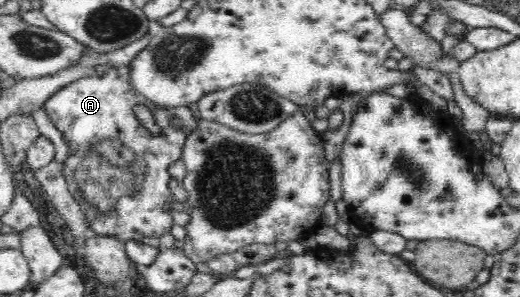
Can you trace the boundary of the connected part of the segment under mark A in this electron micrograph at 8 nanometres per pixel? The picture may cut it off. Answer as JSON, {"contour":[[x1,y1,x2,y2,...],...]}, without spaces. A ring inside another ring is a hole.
{"contour":[[107,66,107,73,102,77,97,74,90,75,61,87,45,101,43,108,69,145,69,158,63,162,63,173,70,178,72,189,81,200,81,209,91,223,92,234,119,237,122,241,141,241,144,236,159,238,174,225,171,215,173,209,169,208,170,201,174,198,169,190,171,175,167,170,173,162,182,158,187,136,197,127,198,117,193,107,154,106,151,108,152,115,162,132,153,137,135,114,135,106,149,104,149,101,131,86,129,72,129,66],[171,118,181,120,183,128,173,126]]}

